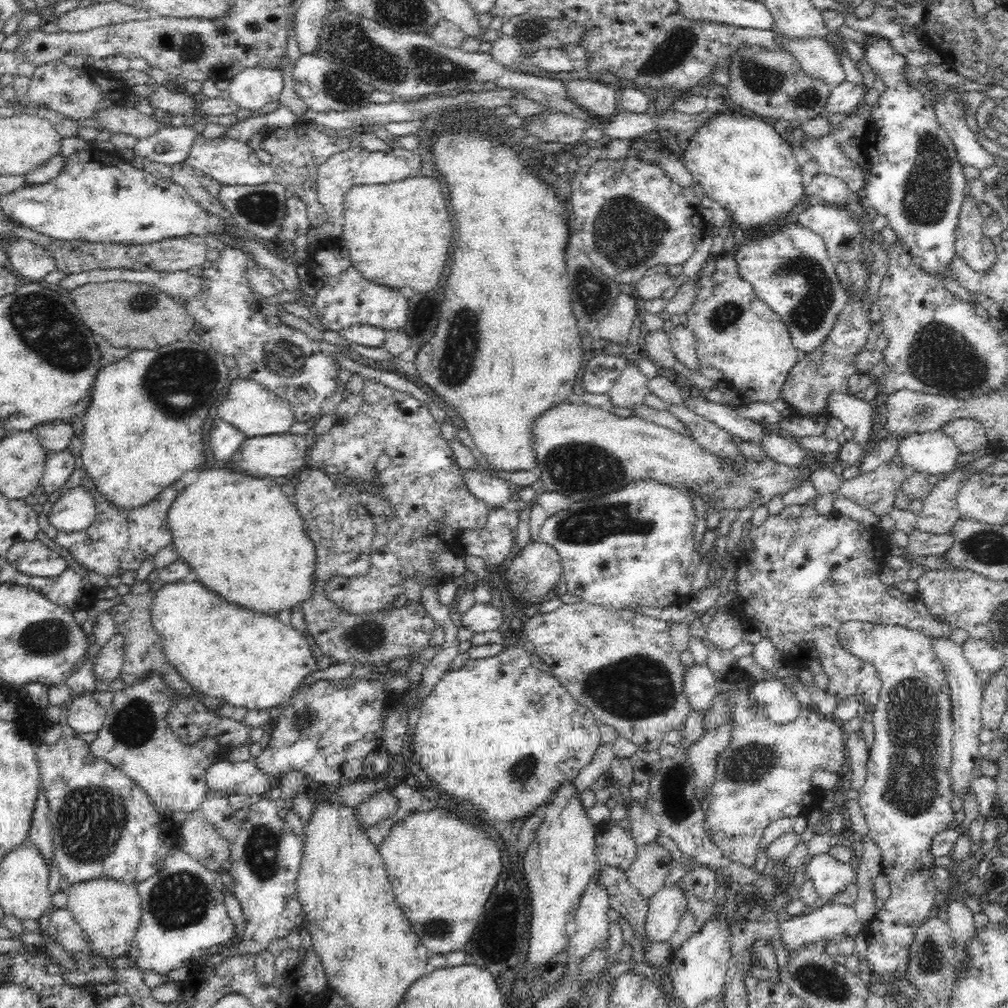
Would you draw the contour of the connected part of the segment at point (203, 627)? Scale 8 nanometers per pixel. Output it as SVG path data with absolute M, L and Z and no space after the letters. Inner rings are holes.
M197 581L172 582L161 586L151 604L151 623L161 638L166 660L194 690L235 707L246 707L246 710L279 709L305 677L317 670L320 659L306 636L292 625L284 624L278 613L266 616L228 602L228 599Z

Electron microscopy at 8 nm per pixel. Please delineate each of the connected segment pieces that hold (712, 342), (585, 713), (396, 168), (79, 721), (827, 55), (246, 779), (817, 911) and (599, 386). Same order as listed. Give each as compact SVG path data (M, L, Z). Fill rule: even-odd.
M725 254L724 256L719 256L715 265L715 271L711 276L699 275L696 278L696 297L695 302L692 304L690 311L687 312L687 315L684 319L687 328L693 333L693 336L696 338L696 353L697 358L699 359L701 368L715 368L718 371L722 372L724 379L730 381L730 384L734 386L735 390L740 392L740 395L746 394L746 398L742 398L743 404L748 404L751 402L766 402L772 403L774 400L778 399L780 396L780 391L782 390L782 385L786 382L790 370L796 366L796 362L801 359L798 348L794 347L792 343L792 338L788 329L788 326L781 320L781 317L770 309L770 306L767 306L756 294L754 293L754 288L751 286L746 279L740 277L738 273L738 265L736 265L736 259L734 256Z
M524 644L509 645L495 656L468 659L457 670L448 669L434 685L430 694L422 701L419 719L413 734L413 752L415 752L420 767L438 787L438 790L446 793L446 796L454 798L454 801L466 800L466 802L474 804L490 826L530 816L535 810L544 807L562 784L572 783L579 772L592 762L594 752L604 743L600 737L599 722L594 713L587 706L578 702L578 699L574 698L574 695L570 694L558 679L533 666L530 663L530 655L524 648Z
M358 146L330 156L324 164L318 166L318 200L322 203L324 209L326 209L330 219L342 221L344 217L344 196L348 190L354 188L354 186L364 186L364 184L398 182L408 178L408 176L412 176L412 169L410 170L406 158L398 156L392 151L371 152L362 146Z
M84 693L71 699L67 723L76 733L97 733L104 726L106 714L107 709L96 702L92 693Z
M774 31L774 39L779 50L792 53L798 59L800 67L808 76L823 80L834 86L846 81L846 74L840 58L836 56L826 38L786 38Z
M224 759L215 762L206 770L208 789L230 796L232 794L260 795L267 790L272 790L272 783L276 779L283 779L283 776L270 777L262 773L257 767L254 759L247 761L230 762Z
M833 899L830 902L814 906L800 916L790 918L777 928L780 930L783 945L787 950L794 952L810 943L824 944L831 939L837 940L843 936L856 936L862 931L862 926L854 907L840 904L836 899Z
M598 351L587 357L582 369L582 384L585 392L607 394L618 381L628 361L626 357L608 356Z

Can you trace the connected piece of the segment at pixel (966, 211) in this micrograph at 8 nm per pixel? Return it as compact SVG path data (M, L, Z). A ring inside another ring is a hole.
M974 197L964 198L955 232L955 254L964 259L972 270L983 272L993 266L997 252L992 239L984 236L984 217L979 210Z

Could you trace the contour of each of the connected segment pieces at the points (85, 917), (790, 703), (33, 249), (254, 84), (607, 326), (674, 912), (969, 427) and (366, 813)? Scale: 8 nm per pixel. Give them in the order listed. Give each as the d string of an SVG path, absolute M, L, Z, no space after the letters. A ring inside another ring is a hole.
M106 877L69 885L65 891L65 910L74 916L74 921L81 928L91 952L105 957L126 955L142 917L141 898L136 885L127 885Z
M778 679L756 681L751 691L766 711L768 719L776 724L792 722L803 710L790 686Z
M14 239L5 244L8 266L17 275L31 281L41 281L47 274L57 270L56 259L45 249L28 239Z
M245 68L231 78L230 98L240 109L255 111L279 100L284 88L281 68Z
M620 294L612 309L598 322L603 340L629 345L629 335L639 317L640 303L633 295Z
M675 883L664 885L649 900L648 908L645 938L651 942L668 942L687 912L686 896Z
M959 418L946 423L942 431L958 446L960 454L975 453L988 446L983 424L970 418Z
M388 790L372 794L356 808L358 821L365 829L382 820L397 820L402 816L399 801Z

